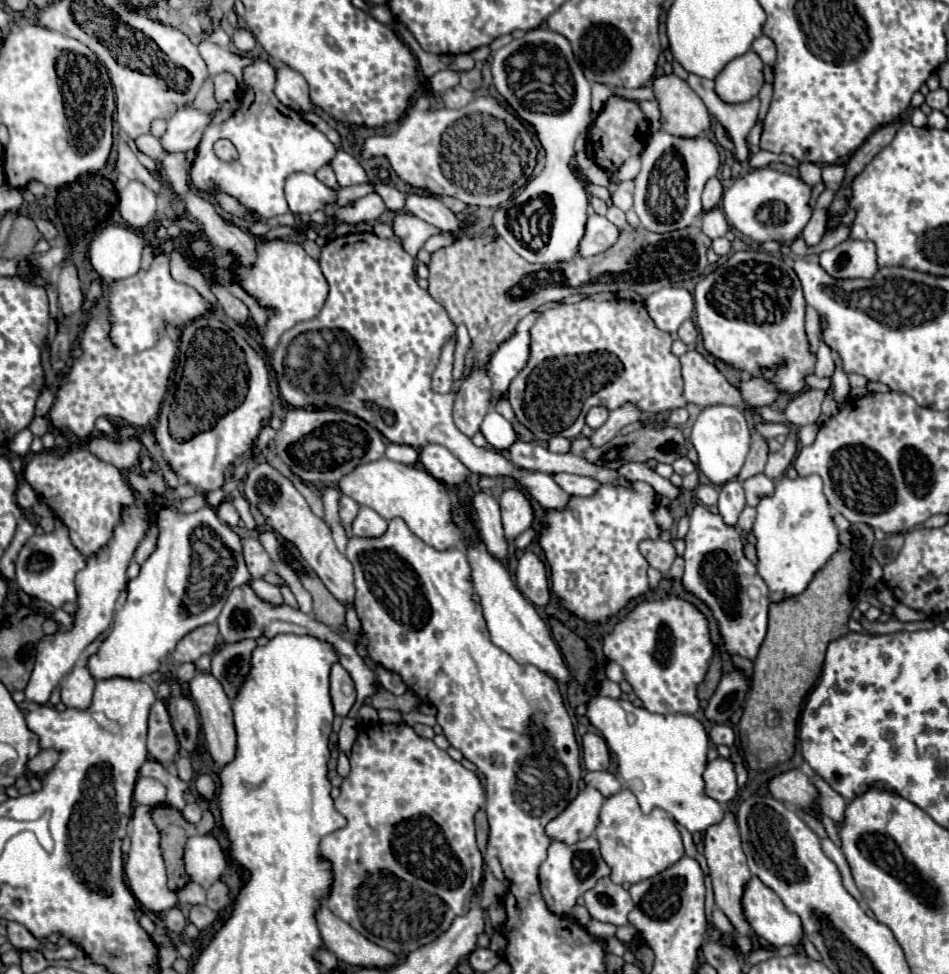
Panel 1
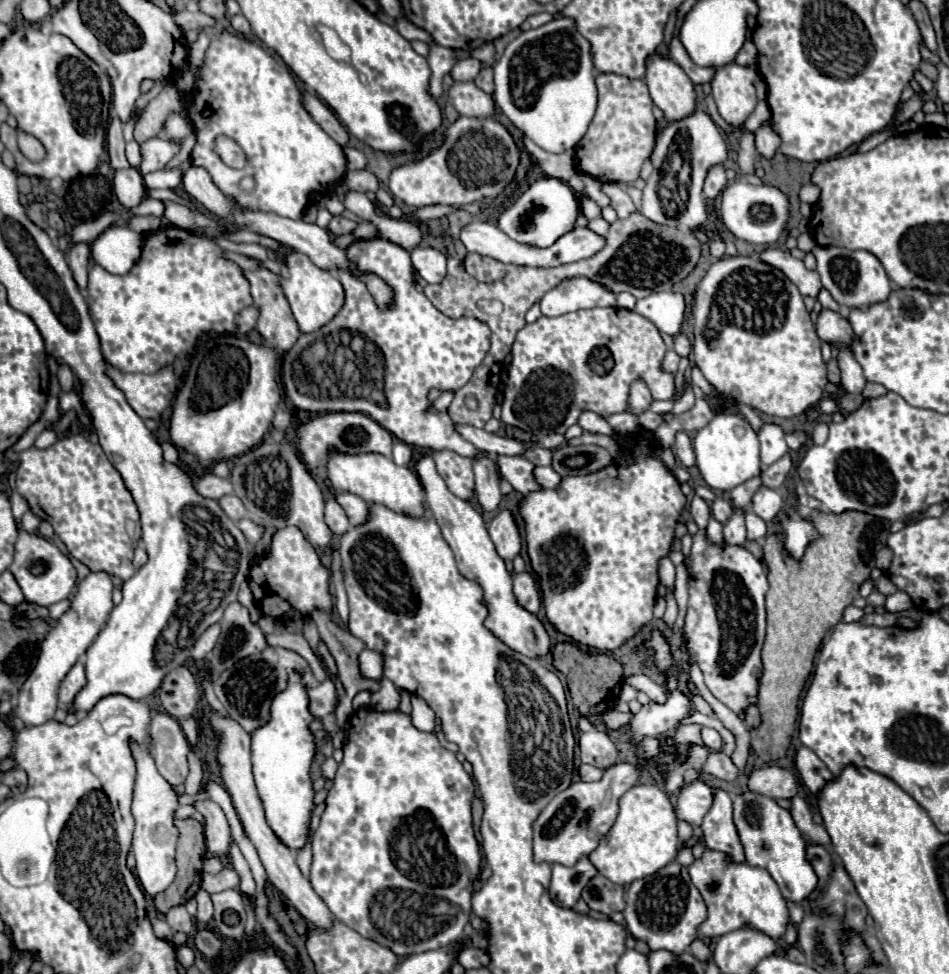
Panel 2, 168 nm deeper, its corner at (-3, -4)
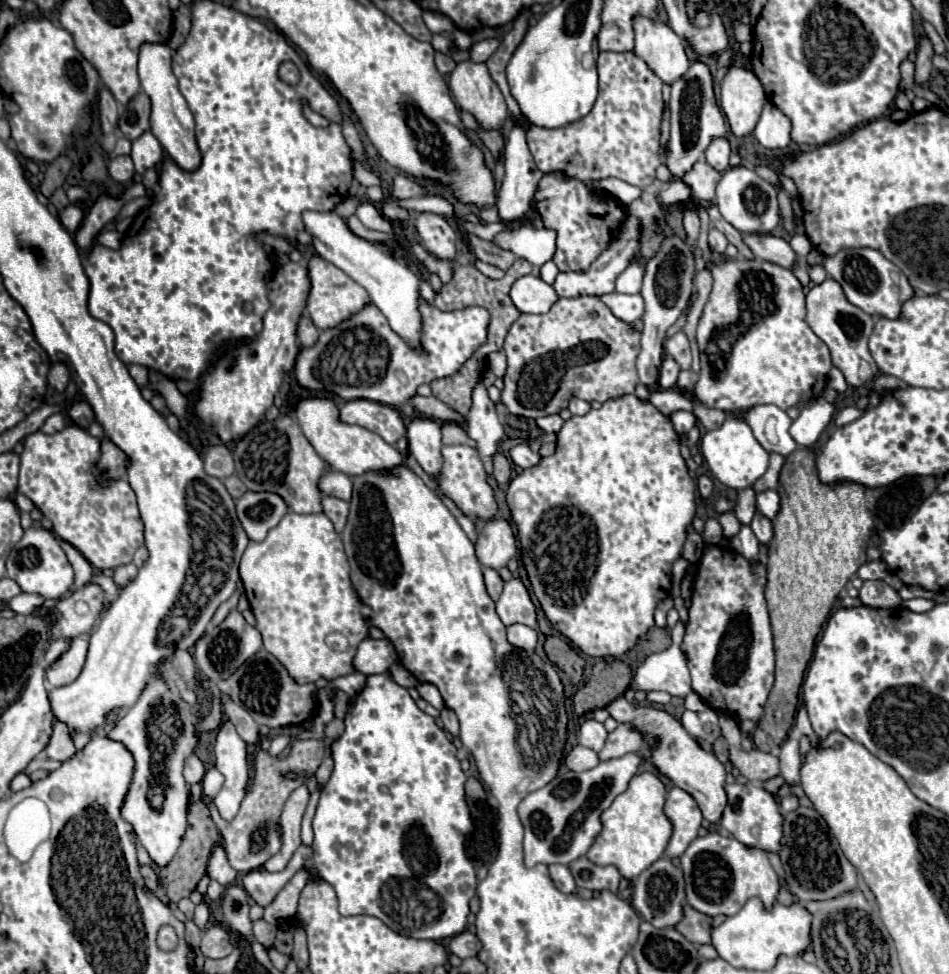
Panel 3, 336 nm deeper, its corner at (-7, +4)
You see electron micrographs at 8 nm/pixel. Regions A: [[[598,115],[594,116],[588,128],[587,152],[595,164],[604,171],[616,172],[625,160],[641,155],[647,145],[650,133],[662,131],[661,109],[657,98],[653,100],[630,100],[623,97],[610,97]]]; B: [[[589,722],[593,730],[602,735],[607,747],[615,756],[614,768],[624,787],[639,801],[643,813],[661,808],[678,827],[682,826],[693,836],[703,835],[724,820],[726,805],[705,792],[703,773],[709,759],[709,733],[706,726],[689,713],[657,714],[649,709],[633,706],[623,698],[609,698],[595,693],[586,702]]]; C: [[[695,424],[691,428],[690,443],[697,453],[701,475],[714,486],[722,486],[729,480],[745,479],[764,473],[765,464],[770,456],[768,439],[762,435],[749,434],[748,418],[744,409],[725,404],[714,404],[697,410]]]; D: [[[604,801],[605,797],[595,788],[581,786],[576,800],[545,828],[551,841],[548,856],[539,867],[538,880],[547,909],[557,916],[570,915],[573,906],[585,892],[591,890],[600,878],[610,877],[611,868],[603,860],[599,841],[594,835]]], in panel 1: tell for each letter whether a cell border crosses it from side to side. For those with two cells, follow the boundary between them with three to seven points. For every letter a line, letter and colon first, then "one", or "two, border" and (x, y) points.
A: two, border (635, 100), (637, 107), (648, 122), (650, 132)
B: one
C: two, border (753, 435), (747, 454), (737, 474), (738, 478)
D: two, border (593, 835), (591, 834), (584, 839), (578, 839), (571, 844), (556, 839), (551, 840)

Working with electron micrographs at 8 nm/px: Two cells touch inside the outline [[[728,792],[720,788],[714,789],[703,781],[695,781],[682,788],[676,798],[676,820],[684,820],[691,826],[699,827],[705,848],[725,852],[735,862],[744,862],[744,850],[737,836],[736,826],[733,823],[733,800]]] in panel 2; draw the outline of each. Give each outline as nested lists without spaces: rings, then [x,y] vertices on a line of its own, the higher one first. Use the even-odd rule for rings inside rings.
[[[695,781],[682,788],[676,798],[676,820],[701,827],[704,815],[712,807],[714,788],[703,781]]]
[[[714,789],[712,807],[704,815],[700,834],[705,848],[725,852],[735,862],[744,862],[744,850],[733,823],[733,800],[728,792]]]

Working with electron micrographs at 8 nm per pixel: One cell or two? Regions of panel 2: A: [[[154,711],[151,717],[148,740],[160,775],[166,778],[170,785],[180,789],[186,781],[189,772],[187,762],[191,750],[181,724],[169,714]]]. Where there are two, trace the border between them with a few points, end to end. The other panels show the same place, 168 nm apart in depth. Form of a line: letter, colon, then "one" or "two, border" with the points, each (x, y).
A: one

